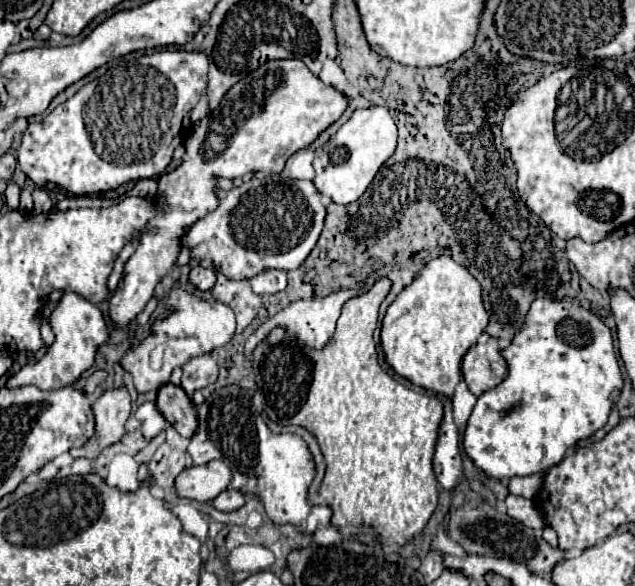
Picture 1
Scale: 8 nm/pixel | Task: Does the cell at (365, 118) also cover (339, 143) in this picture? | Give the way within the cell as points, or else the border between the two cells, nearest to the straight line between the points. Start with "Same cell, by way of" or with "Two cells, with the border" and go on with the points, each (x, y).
Same cell, by way of (349, 128)

